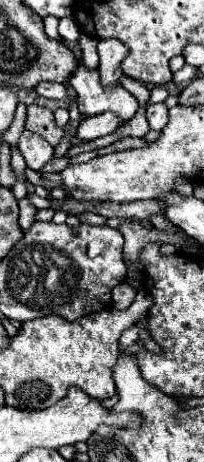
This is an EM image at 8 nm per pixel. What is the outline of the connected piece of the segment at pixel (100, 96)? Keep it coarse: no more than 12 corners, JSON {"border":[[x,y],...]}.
{"border":[[81,60],[67,82],[83,116],[115,112],[127,122],[137,98],[105,88]]}

